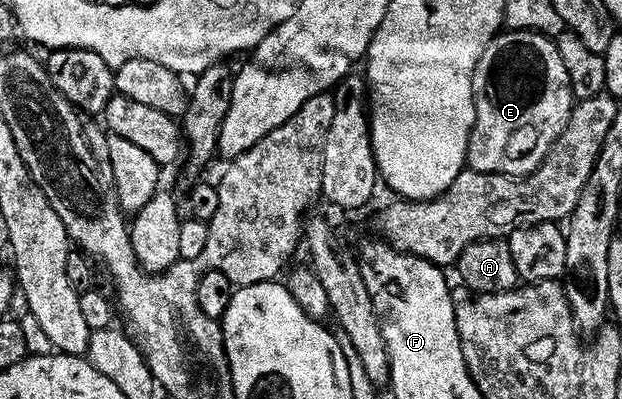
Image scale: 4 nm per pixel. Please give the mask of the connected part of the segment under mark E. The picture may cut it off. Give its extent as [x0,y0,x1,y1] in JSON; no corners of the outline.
[469,31,576,179]

